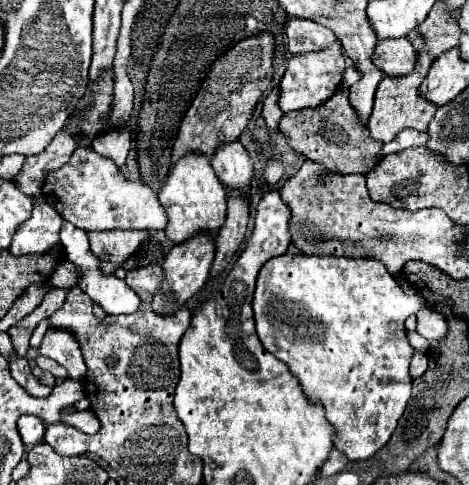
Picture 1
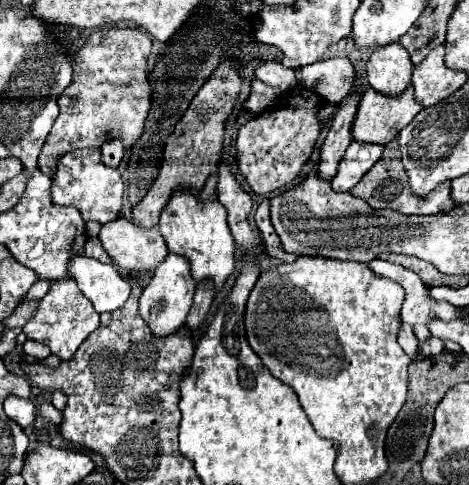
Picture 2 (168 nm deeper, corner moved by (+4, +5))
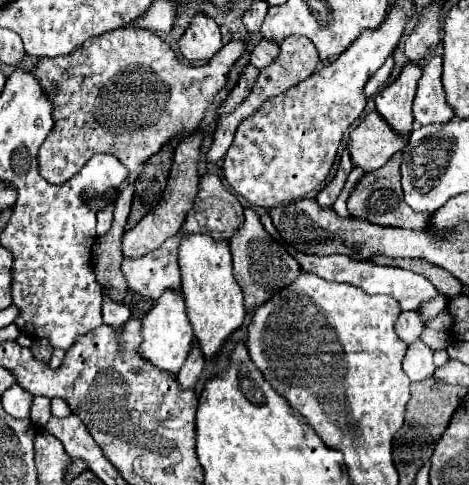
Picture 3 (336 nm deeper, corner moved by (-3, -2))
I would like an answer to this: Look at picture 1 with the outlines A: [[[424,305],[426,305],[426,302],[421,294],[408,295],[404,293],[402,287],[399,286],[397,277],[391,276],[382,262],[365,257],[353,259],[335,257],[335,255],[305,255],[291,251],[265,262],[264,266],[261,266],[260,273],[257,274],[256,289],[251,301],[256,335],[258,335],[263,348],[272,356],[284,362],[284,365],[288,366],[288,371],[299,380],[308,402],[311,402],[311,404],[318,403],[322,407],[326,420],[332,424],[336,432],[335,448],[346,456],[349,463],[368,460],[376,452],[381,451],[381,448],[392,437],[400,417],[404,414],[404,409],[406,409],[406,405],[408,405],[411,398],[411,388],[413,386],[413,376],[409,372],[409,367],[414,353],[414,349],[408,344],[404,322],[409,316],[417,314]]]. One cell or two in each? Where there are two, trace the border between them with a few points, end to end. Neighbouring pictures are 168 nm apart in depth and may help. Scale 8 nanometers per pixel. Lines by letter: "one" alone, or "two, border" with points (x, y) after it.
A: one

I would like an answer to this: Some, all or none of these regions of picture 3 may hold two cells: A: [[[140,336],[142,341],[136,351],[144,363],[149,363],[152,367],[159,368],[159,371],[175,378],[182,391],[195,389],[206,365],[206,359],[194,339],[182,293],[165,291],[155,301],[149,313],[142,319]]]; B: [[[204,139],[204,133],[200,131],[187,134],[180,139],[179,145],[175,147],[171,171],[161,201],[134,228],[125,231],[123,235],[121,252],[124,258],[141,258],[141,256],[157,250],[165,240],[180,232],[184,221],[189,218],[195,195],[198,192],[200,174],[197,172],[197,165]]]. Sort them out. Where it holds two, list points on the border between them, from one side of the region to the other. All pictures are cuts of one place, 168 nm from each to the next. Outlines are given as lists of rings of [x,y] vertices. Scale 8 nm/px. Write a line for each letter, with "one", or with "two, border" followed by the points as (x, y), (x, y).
A: two, border (194, 340), (185, 359), (175, 377)
B: one

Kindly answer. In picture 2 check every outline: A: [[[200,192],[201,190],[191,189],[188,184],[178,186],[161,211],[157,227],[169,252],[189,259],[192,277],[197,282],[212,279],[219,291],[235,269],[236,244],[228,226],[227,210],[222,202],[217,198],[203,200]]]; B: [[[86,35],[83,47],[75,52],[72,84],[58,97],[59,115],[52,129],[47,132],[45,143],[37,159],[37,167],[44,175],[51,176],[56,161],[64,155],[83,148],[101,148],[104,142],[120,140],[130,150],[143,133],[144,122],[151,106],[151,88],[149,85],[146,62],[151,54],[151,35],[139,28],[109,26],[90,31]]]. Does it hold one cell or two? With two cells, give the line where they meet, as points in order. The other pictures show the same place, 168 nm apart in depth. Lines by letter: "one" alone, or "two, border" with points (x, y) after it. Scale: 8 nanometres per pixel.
A: one
B: one

